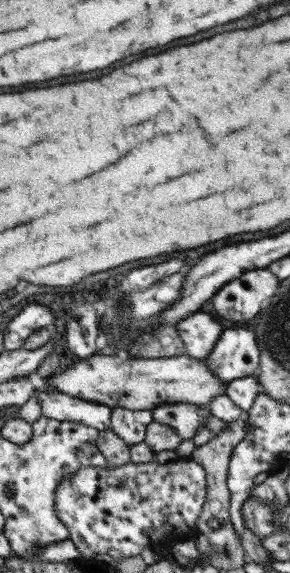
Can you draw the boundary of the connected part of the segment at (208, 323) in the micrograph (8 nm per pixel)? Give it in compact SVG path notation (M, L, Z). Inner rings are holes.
M204 310L192 313L175 324L184 343L184 354L194 360L204 360L223 331L222 324Z

